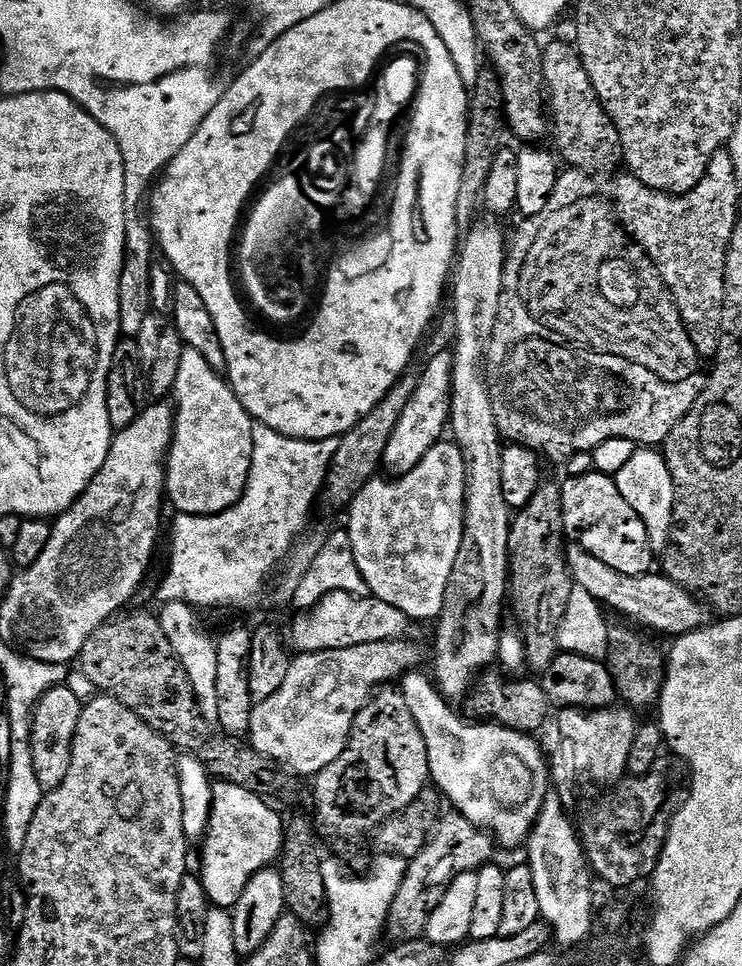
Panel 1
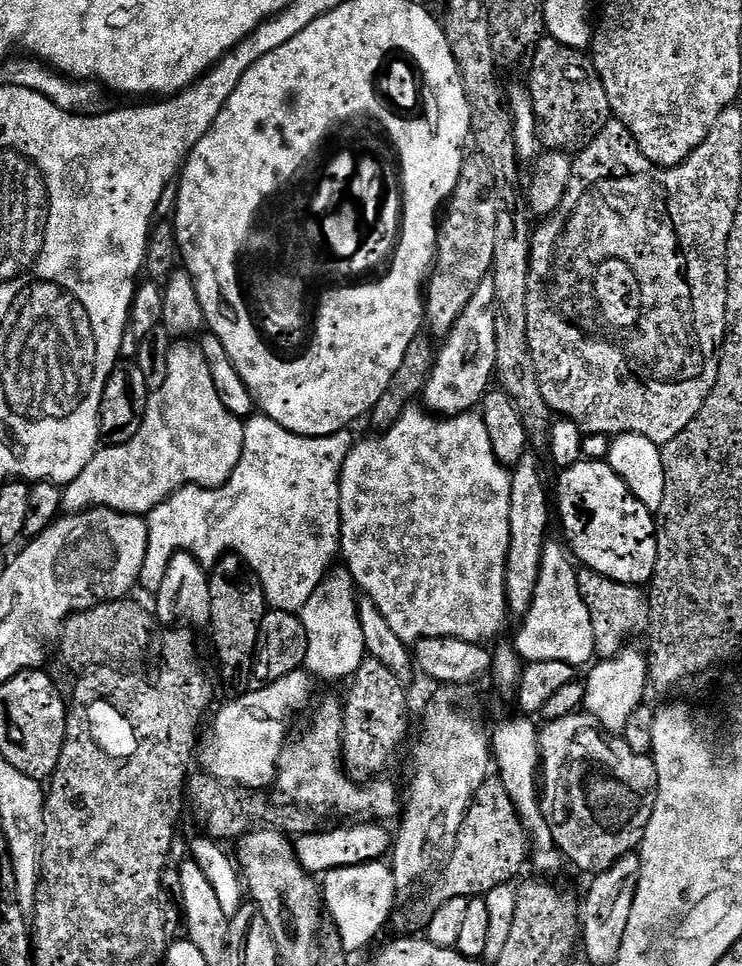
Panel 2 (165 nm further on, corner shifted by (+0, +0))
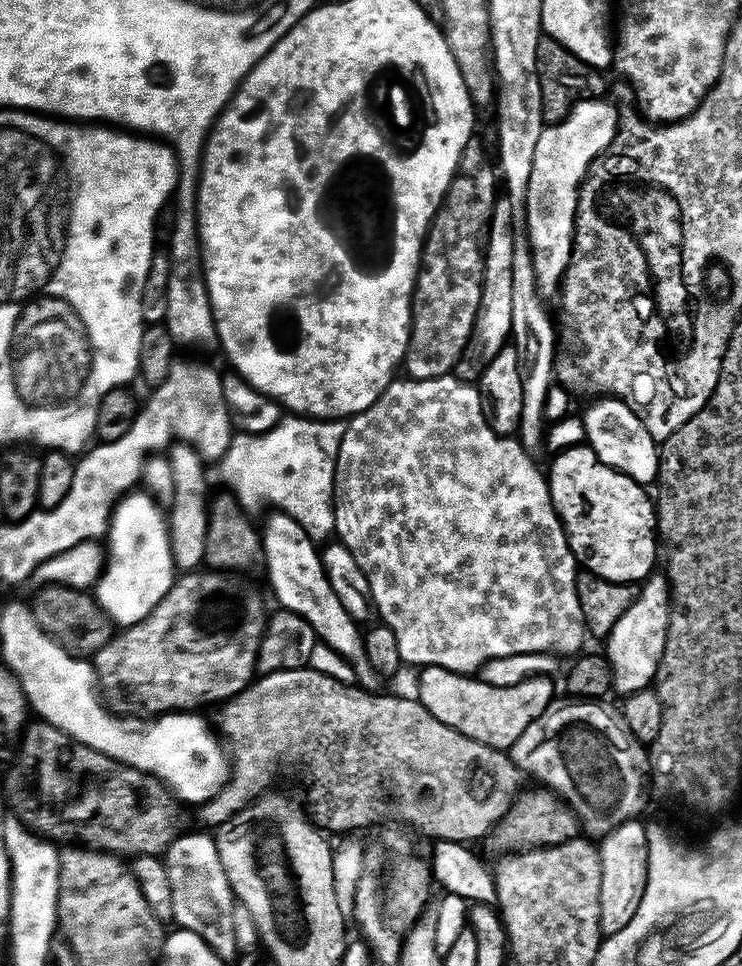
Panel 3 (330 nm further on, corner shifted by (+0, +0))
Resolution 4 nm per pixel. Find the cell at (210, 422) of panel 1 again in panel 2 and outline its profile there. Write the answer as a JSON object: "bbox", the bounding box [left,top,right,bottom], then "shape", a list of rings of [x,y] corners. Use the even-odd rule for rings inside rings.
{"bbox":[63,338,244,516],"shape":[[[188,338],[177,339],[168,345],[166,382],[149,395],[138,434],[130,442],[97,451],[80,477],[63,489],[63,511],[113,508],[144,516],[189,486],[223,488],[242,458],[244,425],[243,419],[223,406],[201,345]]]}

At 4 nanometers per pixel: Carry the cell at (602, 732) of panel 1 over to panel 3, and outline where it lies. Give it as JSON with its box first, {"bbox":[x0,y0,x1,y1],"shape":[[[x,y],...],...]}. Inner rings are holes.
{"bbox":[606,576,672,698],"shape":[[[658,576],[643,583],[634,606],[618,618],[618,626],[606,641],[606,661],[612,672],[611,687],[620,691],[624,698],[651,689],[662,662],[662,654],[668,641],[670,618],[672,617],[671,588],[665,577]]]}

